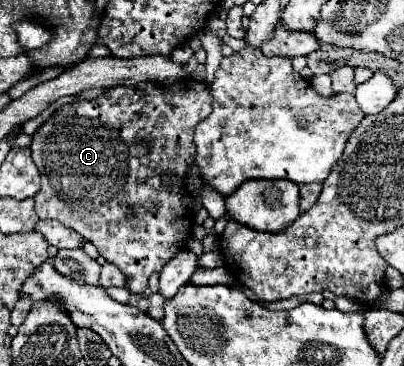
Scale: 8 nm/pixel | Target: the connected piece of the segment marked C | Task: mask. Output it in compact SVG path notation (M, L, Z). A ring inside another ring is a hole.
M180 80L180 82L174 82L170 86L160 86L160 84L152 84L152 82L146 82L146 84L138 84L138 86L130 86L130 88L124 88L124 86L118 86L118 88L108 88L100 98L96 100L76 100L76 102L70 102L62 108L58 108L46 124L42 124L34 136L32 136L32 156L34 156L34 162L40 170L40 176L42 176L42 190L34 196L36 200L36 212L42 220L58 220L62 222L64 226L76 230L84 240L92 242L96 248L98 248L98 254L118 266L122 270L122 274L126 276L126 288L132 292L132 294L142 294L148 286L148 278L150 274L154 272L160 272L164 268L164 264L168 260L172 260L172 256L176 256L176 252L184 250L186 248L186 240L188 236L192 234L192 224L194 224L194 212L190 210L188 204L182 202L182 198L186 196L184 192L184 182L186 182L186 172L190 170L190 166L194 164L194 154L196 154L196 146L194 146L194 128L198 122L202 122L204 118L208 118L212 112L212 96L210 96L210 86L204 84L204 82L196 82L196 80ZM162 174L170 176L170 182L172 182L172 188L164 188L164 182L162 182ZM128 206L132 206L134 214L132 216L126 216L128 212Z

